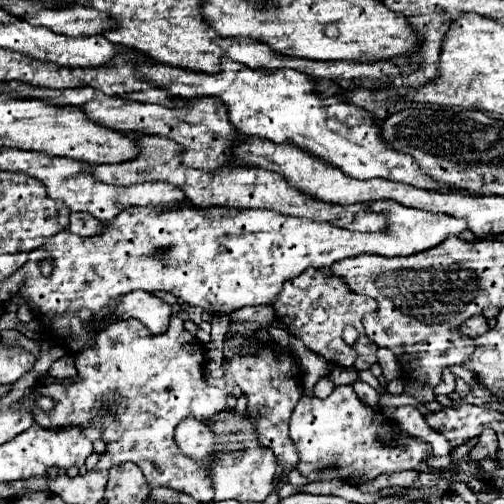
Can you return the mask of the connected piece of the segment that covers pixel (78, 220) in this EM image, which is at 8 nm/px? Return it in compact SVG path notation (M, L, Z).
M71 213L71 225L69 225L71 233L77 233L81 237L91 237L91 235L97 235L101 231L101 227L103 227L103 223L99 219L95 219L93 215Z

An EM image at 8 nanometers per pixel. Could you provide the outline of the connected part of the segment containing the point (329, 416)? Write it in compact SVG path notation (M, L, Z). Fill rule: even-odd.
M339 385L327 399L317 397L303 397L293 415L291 415L291 439L299 451L301 463L297 469L309 481L323 481L323 479L351 479L357 473L365 473L363 481L375 479L379 473L393 473L413 469L421 461L429 461L425 455L431 449L419 437L407 439L399 443L395 439L395 429L399 425L385 419L383 413L363 405L355 395L351 385ZM387 431L393 435L393 441L381 443L377 441L377 433Z

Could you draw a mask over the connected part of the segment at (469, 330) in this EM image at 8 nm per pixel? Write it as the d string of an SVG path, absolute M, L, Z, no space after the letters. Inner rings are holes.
M475 315L475 317L471 317L471 319L467 319L467 321L461 323L461 331L463 331L463 335L467 335L467 337L479 337L479 335L483 335L487 329L489 329L489 327L487 327L487 319L485 319L483 315Z

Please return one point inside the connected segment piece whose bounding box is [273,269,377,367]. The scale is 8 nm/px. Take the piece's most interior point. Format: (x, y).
(317, 309)

